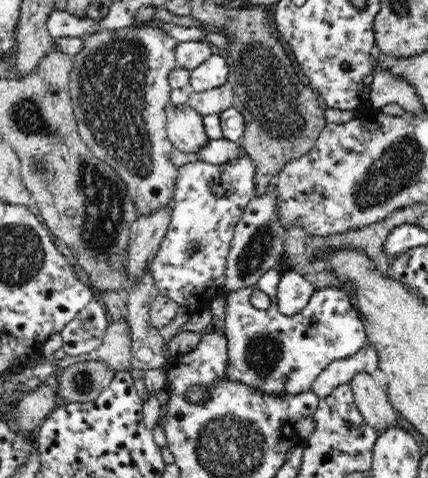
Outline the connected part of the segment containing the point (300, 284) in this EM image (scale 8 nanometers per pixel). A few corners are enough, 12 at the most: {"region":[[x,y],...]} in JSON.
{"region":[[283,272],[277,292],[279,312],[295,316],[314,292],[312,278]]}

